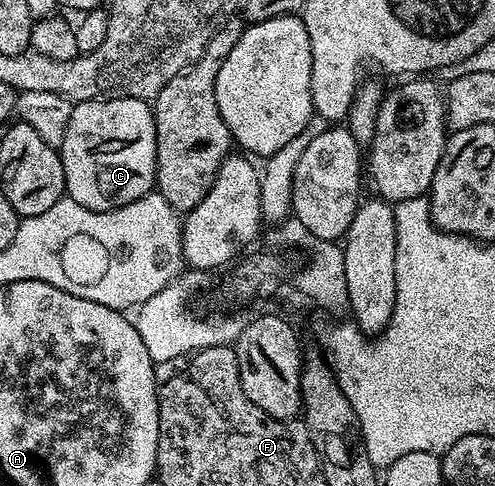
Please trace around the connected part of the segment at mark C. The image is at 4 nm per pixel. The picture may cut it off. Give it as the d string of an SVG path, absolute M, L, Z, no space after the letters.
M127 96L75 103L60 155L66 195L88 210L116 210L147 196L155 191L158 174L158 143L151 105Z

